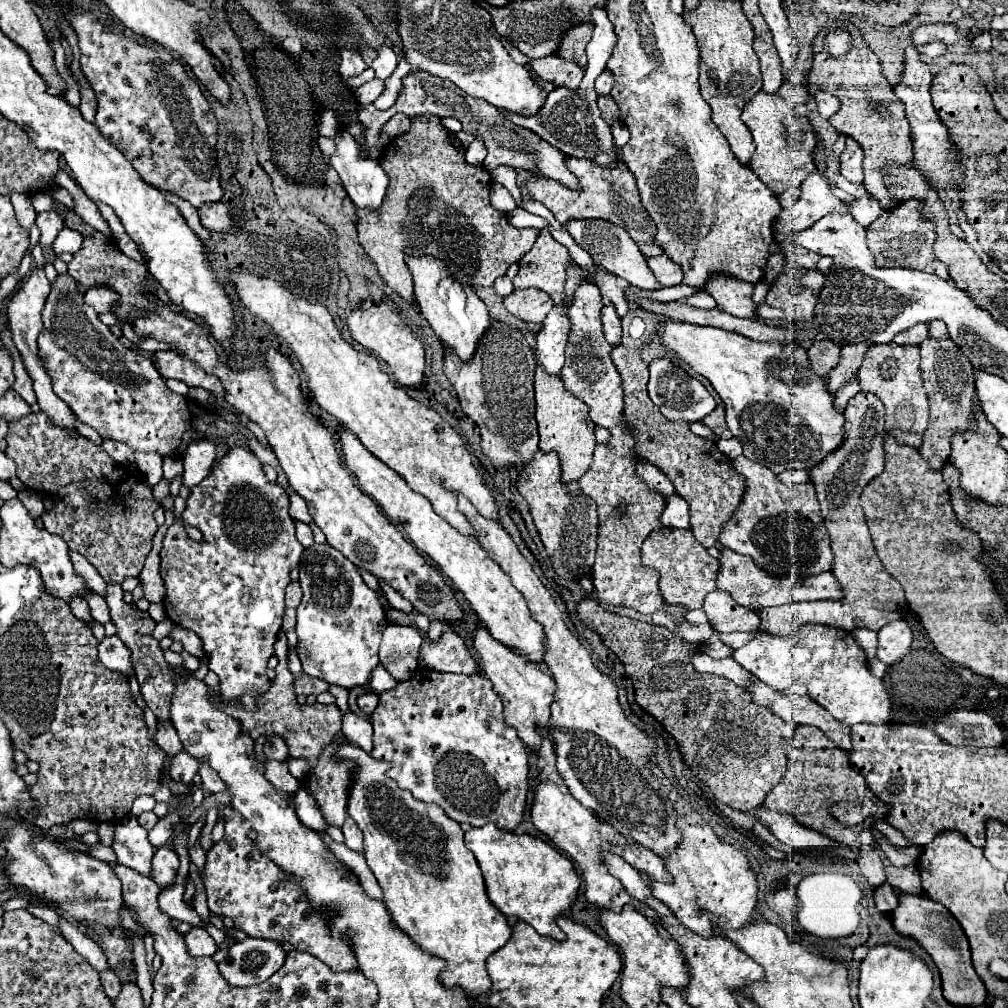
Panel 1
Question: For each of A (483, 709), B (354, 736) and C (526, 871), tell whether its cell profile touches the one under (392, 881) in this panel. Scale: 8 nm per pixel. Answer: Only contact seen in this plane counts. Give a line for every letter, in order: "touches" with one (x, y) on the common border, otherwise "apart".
A: touches (411, 792)
B: touches (358, 746)
C: touches (483, 880)

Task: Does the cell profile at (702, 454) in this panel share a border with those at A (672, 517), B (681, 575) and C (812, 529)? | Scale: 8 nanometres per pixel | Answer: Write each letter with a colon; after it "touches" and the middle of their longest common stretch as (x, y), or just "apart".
A: touches (688, 508)
B: touches (697, 539)
C: touches (741, 498)

